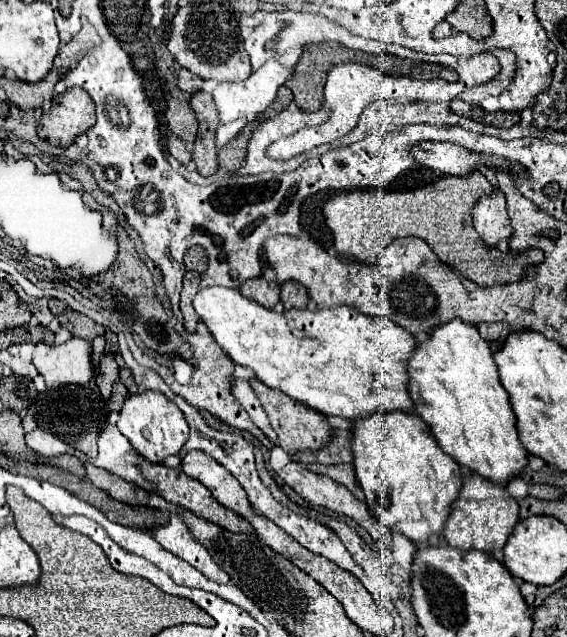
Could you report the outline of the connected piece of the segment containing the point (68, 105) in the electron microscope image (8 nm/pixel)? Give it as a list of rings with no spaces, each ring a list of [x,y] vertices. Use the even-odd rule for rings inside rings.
[[[71,87],[55,95],[51,107],[43,111],[37,135],[53,147],[69,147],[77,135],[95,125],[93,99],[81,87]]]

